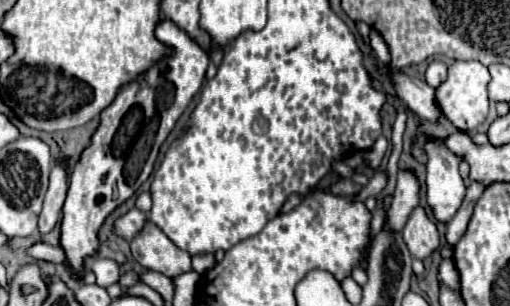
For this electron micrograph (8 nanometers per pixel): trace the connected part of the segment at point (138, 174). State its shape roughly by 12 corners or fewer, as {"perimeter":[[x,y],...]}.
{"perimeter":[[172,20],[172,48],[120,86],[72,172],[70,268],[152,174],[202,88],[208,52]]}

